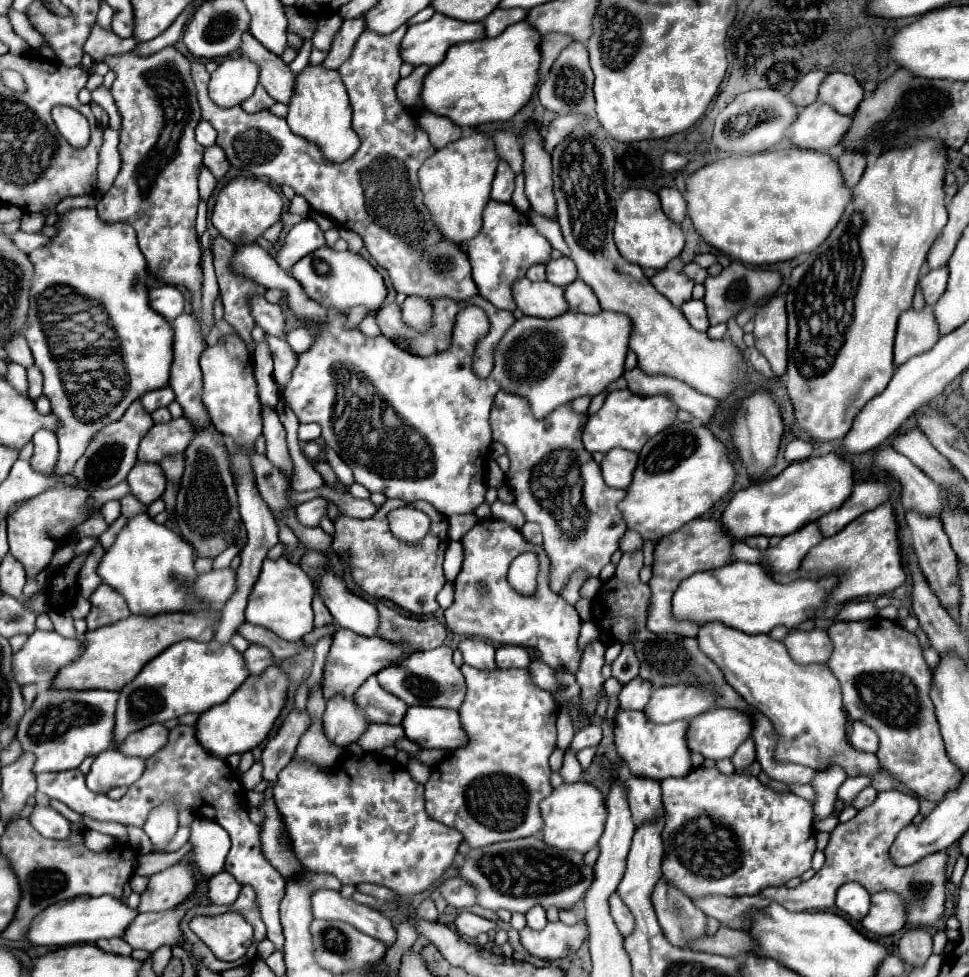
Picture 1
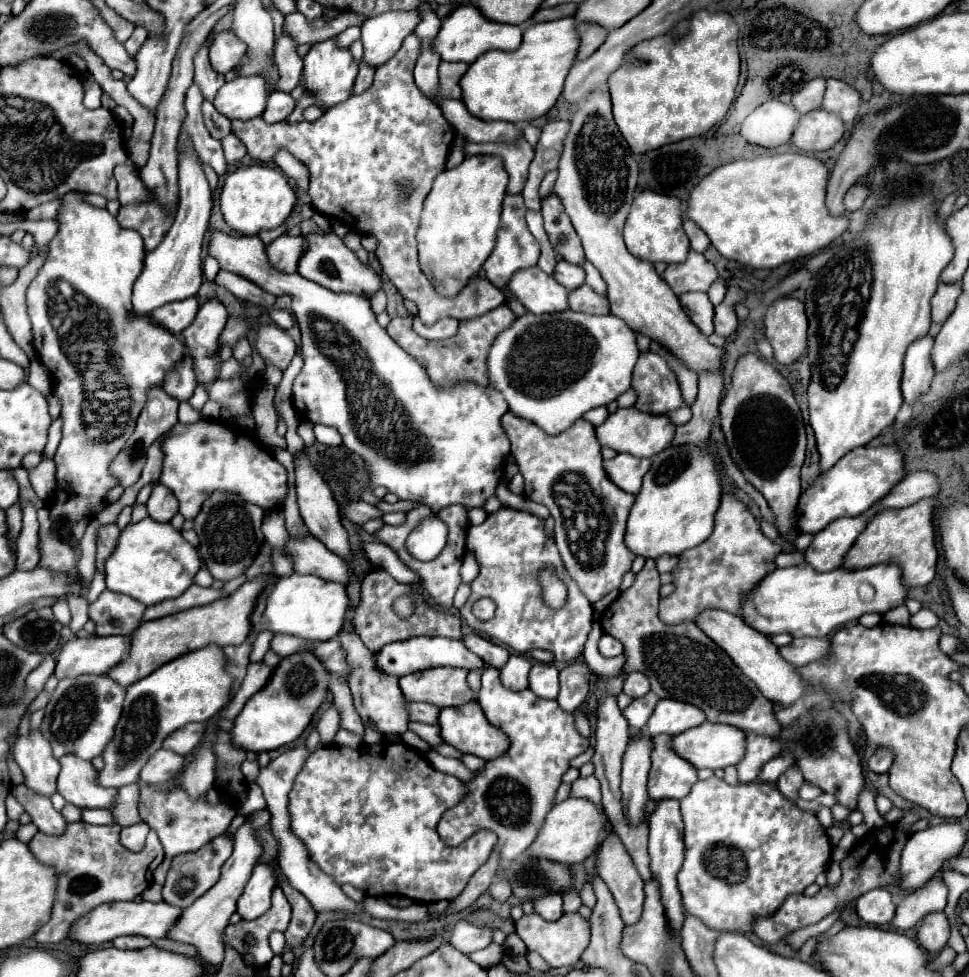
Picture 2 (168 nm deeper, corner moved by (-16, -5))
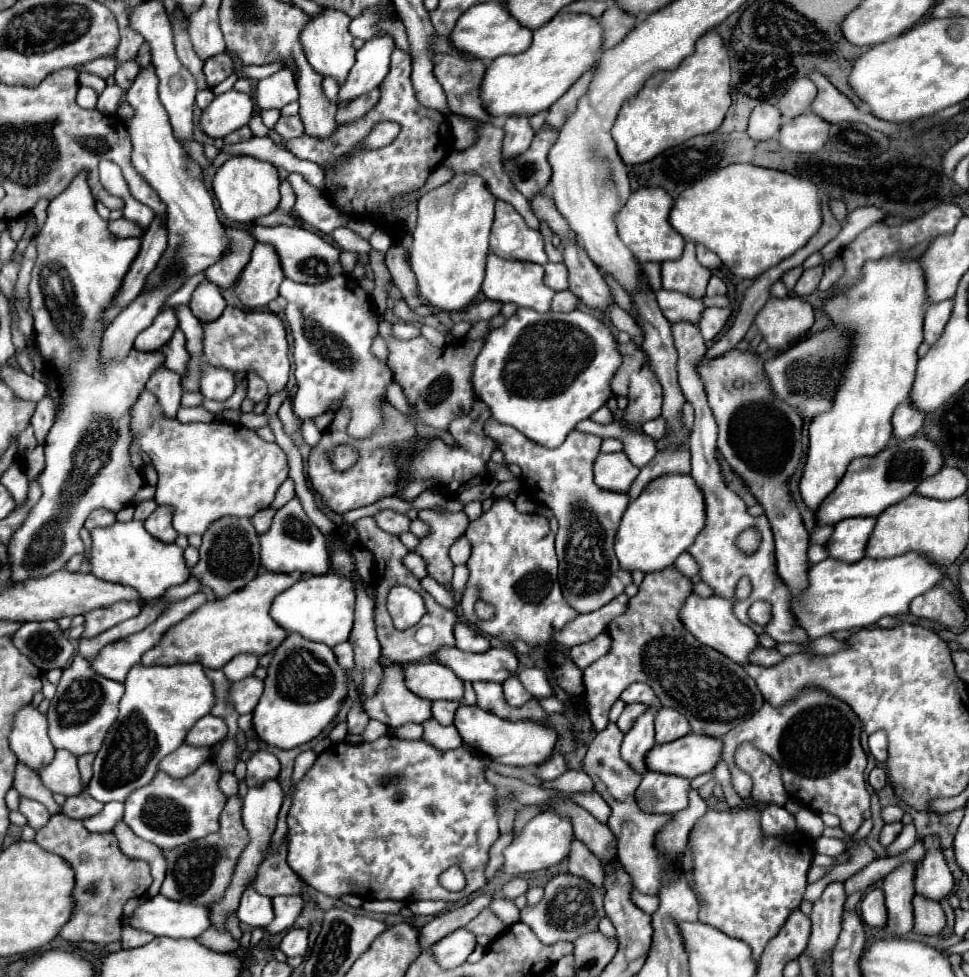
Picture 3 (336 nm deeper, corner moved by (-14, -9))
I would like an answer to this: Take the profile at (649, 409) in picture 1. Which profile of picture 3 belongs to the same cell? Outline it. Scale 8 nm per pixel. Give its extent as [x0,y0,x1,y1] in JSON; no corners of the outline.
[578,419,656,467]

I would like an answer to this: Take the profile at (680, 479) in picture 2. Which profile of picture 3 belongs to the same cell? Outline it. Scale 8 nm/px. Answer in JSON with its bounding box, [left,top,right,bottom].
[616,473,706,571]

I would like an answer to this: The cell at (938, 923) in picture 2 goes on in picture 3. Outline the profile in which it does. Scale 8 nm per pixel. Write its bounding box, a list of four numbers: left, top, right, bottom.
[914,897,946,935]

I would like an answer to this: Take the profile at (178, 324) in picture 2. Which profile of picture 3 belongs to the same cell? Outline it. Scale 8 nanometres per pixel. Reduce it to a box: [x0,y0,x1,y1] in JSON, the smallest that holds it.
[134,309,178,351]

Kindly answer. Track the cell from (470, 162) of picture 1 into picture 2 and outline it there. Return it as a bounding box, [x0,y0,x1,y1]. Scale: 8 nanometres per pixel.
[416,155,508,297]

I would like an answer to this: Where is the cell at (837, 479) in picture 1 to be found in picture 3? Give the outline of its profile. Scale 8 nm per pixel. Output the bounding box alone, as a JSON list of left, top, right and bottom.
[816,437,942,525]

